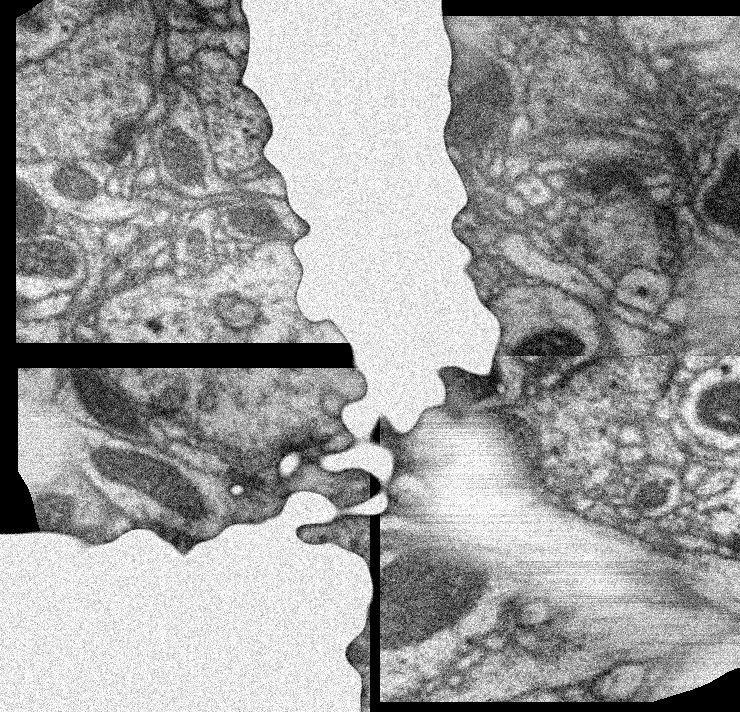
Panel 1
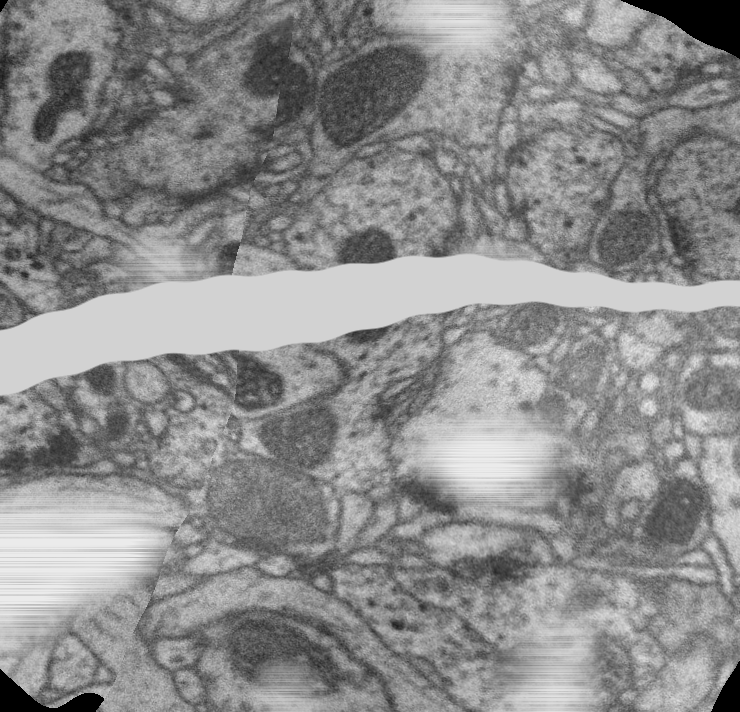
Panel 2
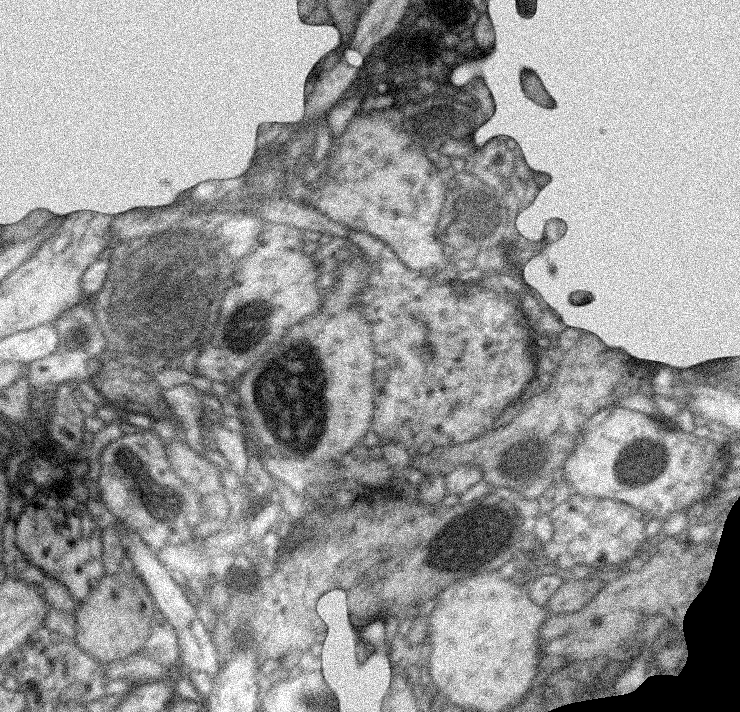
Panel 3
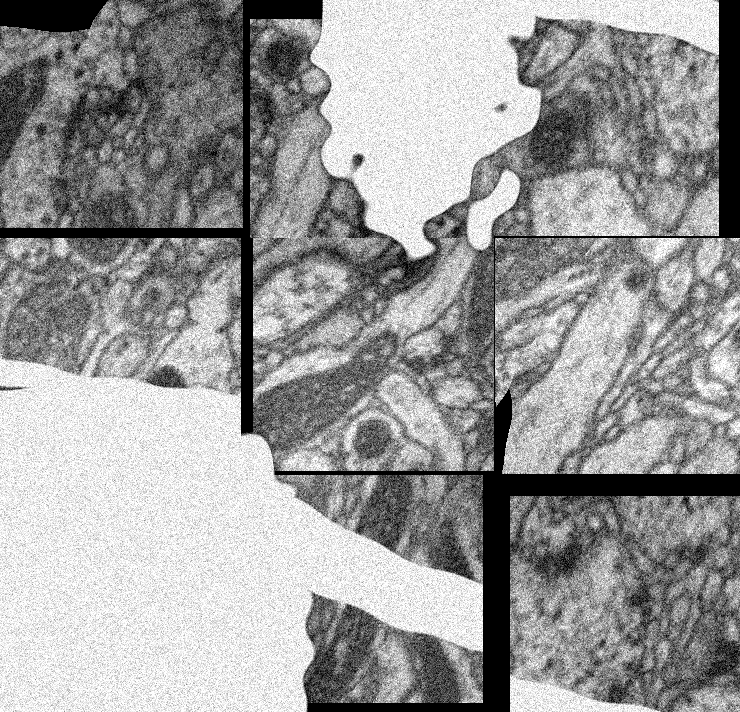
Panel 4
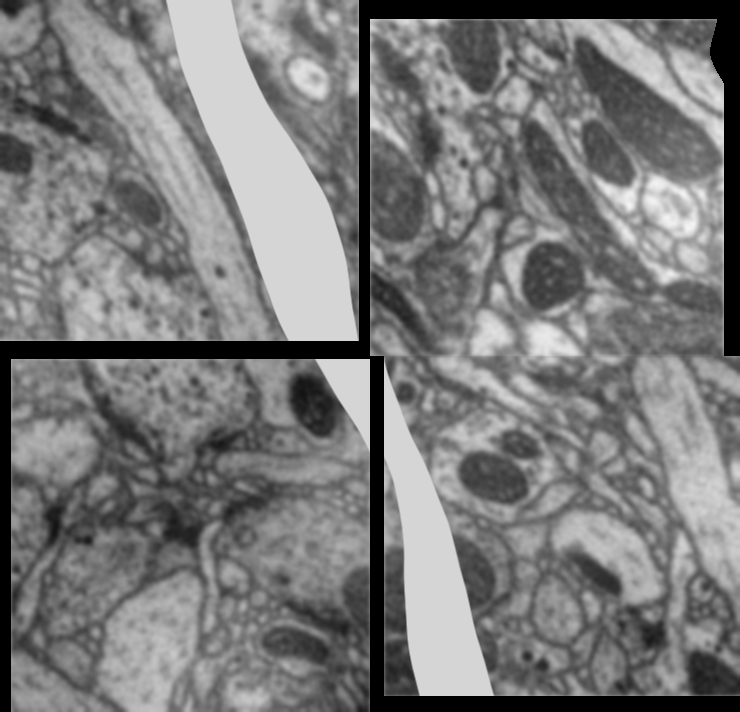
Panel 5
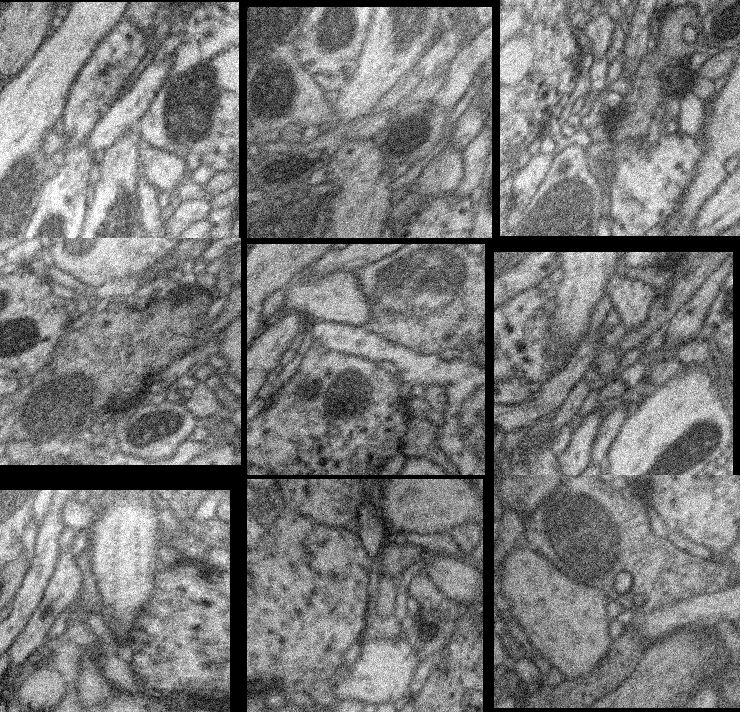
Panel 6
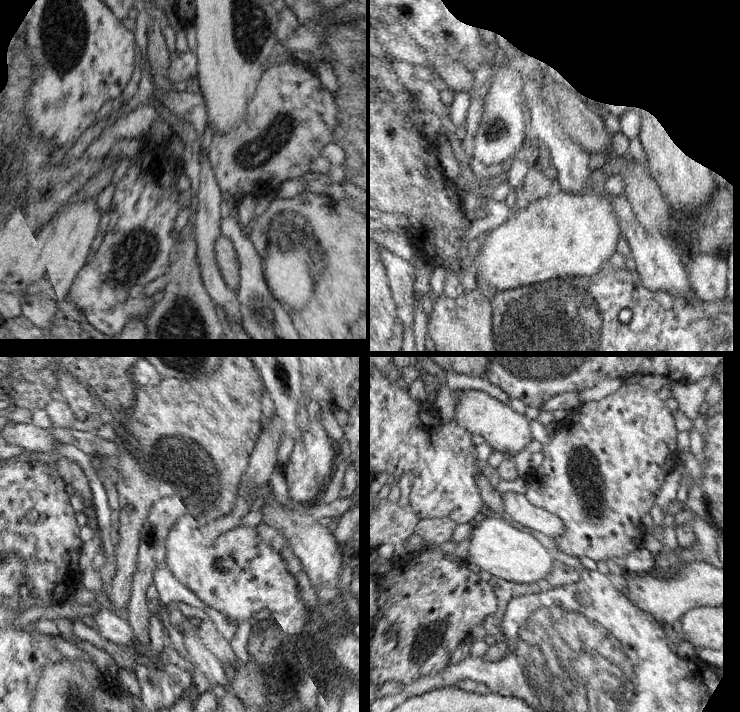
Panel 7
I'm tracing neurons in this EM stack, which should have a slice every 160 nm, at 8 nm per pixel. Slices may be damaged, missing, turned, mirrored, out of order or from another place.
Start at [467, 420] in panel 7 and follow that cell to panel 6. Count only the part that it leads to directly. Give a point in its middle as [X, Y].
[384, 672]

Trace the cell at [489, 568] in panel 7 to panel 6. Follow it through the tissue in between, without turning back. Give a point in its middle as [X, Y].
[425, 495]

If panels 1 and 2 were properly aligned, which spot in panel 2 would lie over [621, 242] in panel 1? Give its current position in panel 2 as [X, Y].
[189, 162]

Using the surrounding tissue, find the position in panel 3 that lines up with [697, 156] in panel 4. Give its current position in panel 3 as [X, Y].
[592, 574]

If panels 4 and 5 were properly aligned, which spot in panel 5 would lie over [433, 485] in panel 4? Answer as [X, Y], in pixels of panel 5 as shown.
[538, 199]

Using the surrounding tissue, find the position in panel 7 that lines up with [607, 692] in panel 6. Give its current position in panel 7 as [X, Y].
[657, 189]

